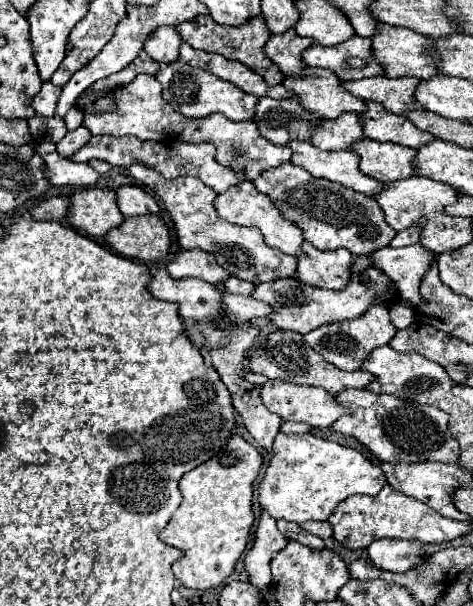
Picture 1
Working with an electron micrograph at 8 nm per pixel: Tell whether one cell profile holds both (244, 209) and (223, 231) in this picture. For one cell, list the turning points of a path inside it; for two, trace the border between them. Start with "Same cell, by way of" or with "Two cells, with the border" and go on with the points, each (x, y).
Two cells, with the border (218, 195), (213, 204), (217, 214), (223, 220), (239, 226), (257, 227), (263, 235), (265, 244), (280, 250), (283, 254), (297, 257)

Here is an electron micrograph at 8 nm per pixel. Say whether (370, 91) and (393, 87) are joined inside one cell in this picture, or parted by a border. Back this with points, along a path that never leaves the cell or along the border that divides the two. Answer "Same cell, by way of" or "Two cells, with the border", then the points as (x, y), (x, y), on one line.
Same cell, by way of (381, 85)

